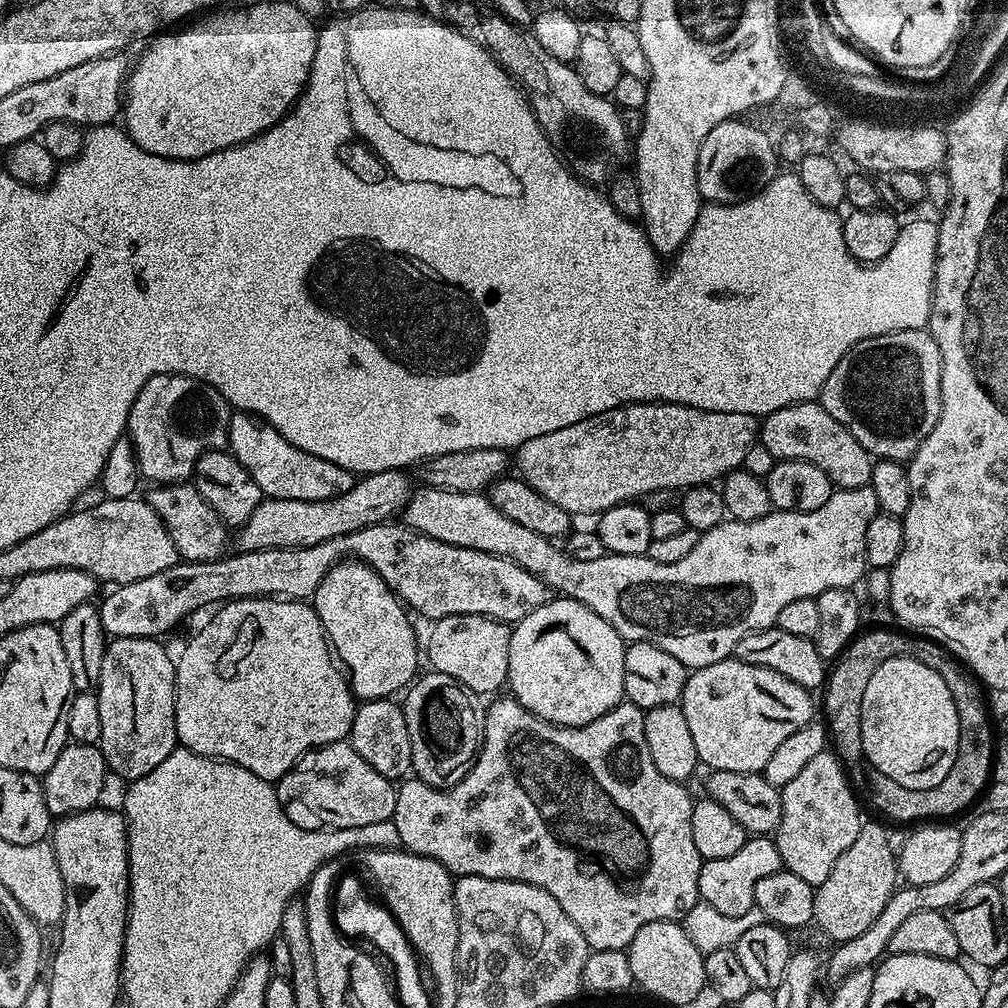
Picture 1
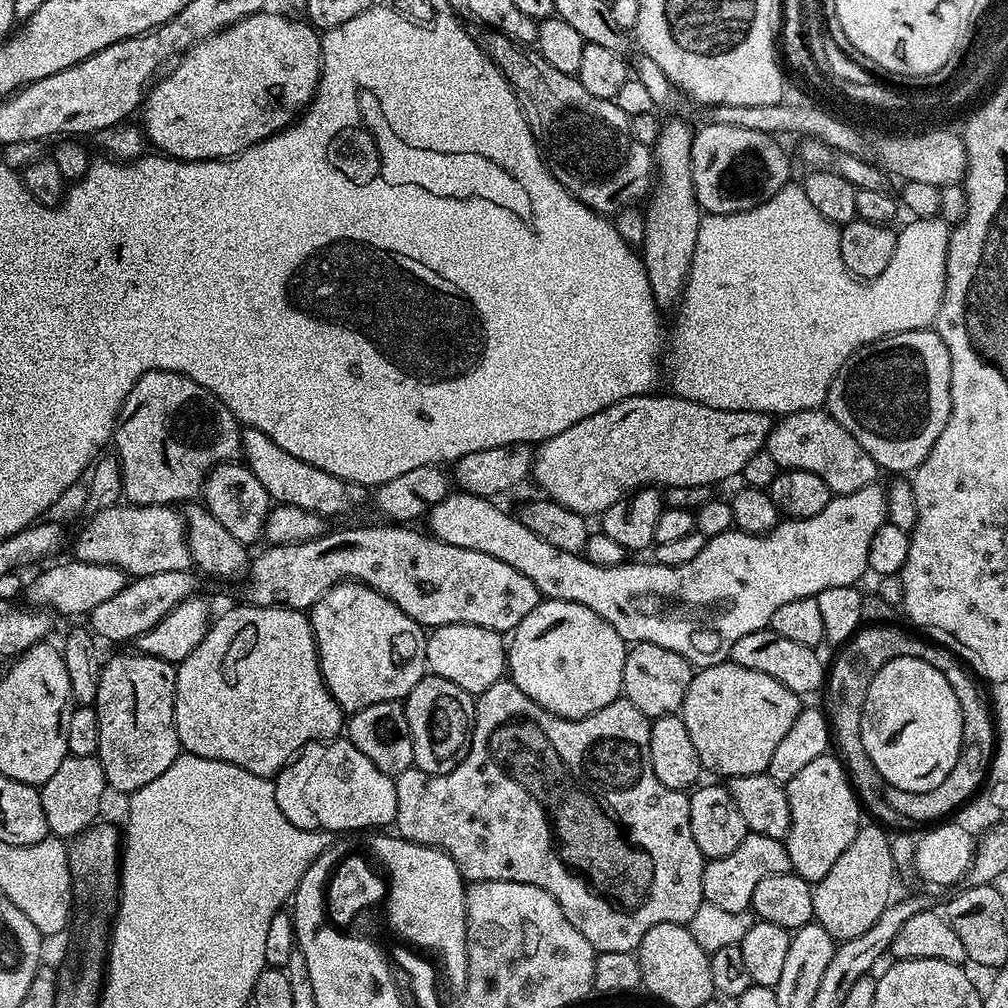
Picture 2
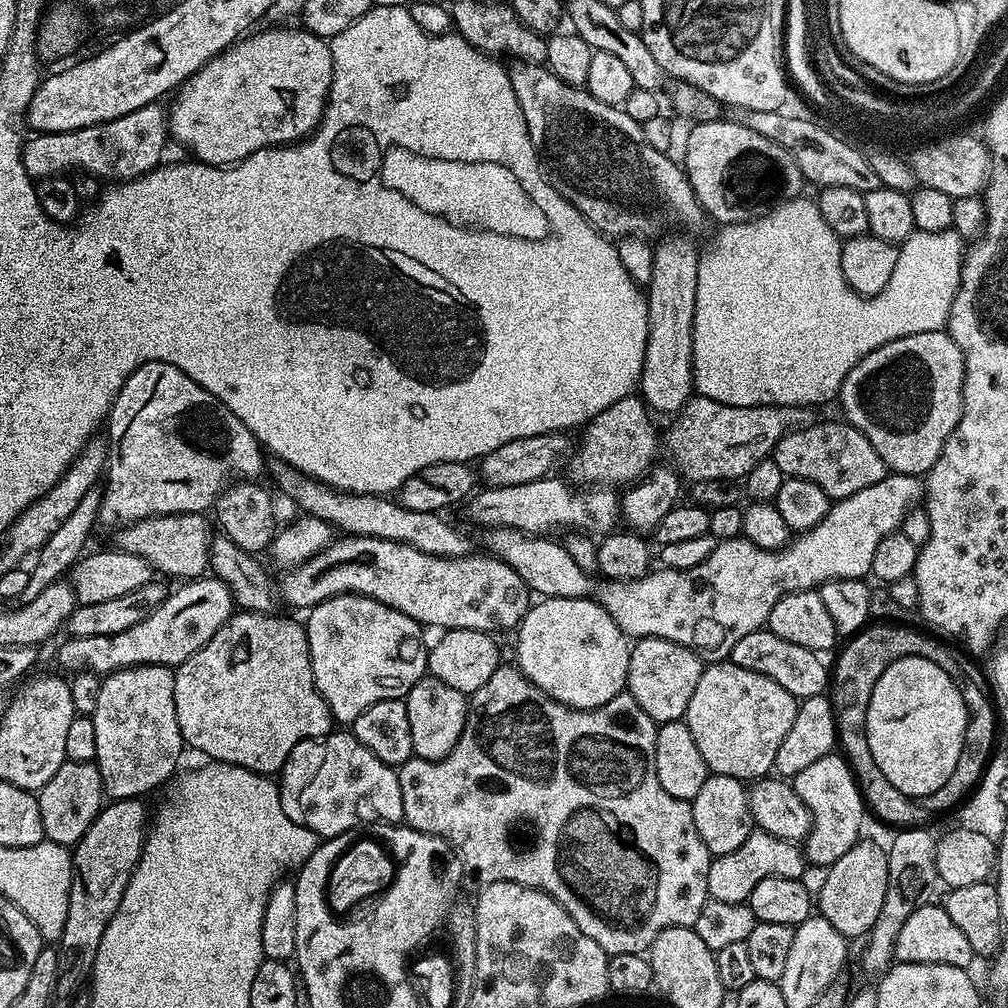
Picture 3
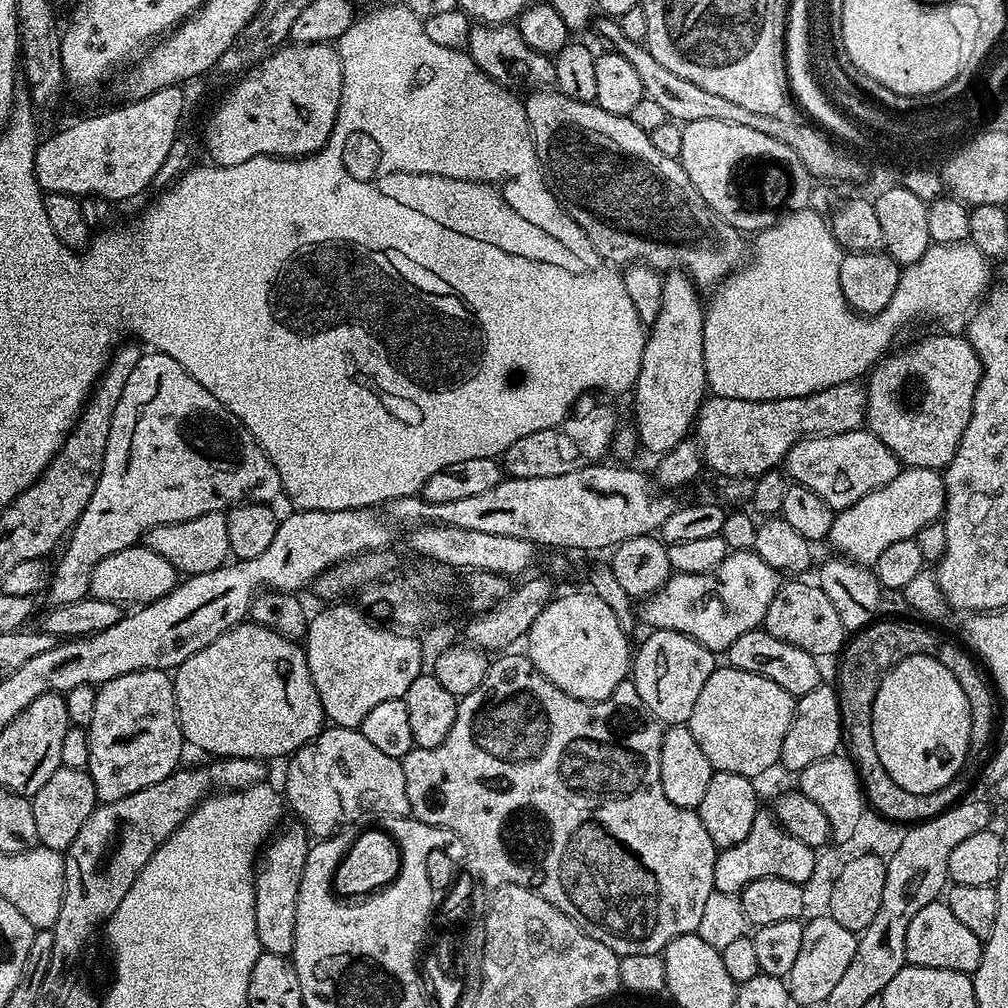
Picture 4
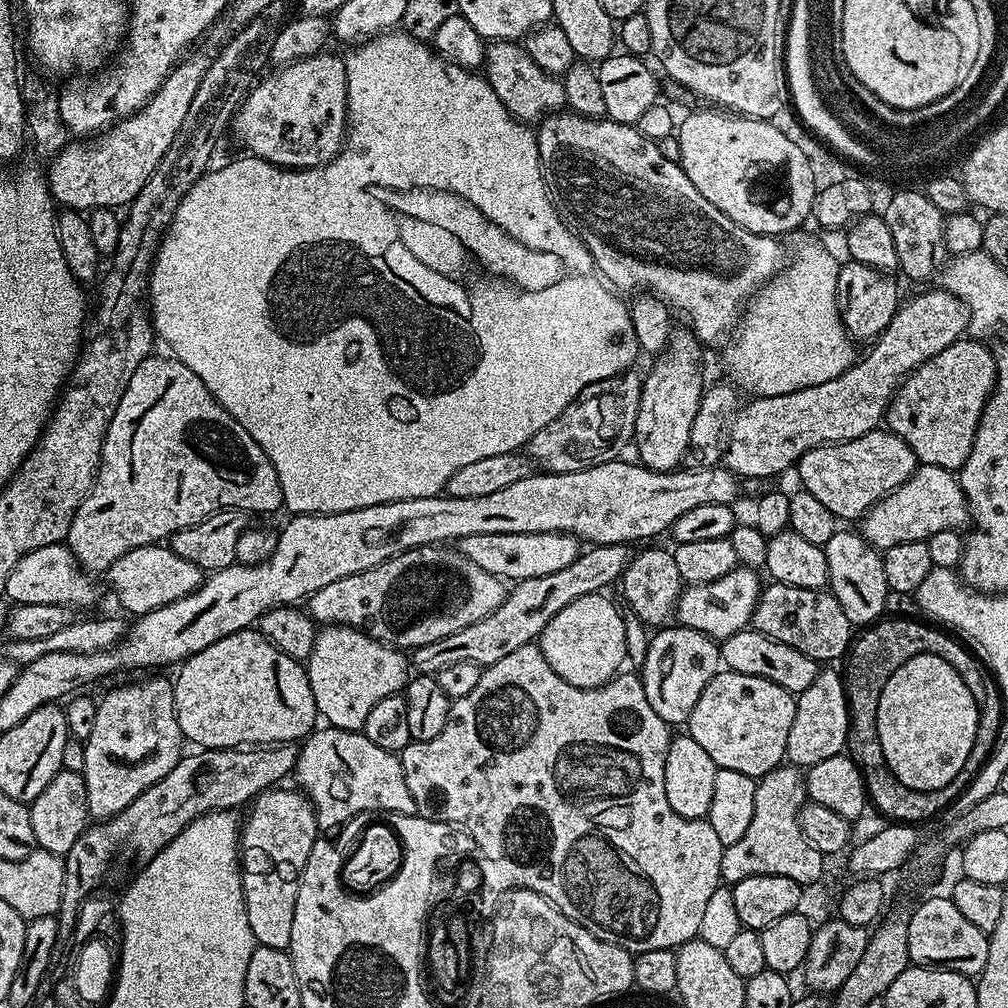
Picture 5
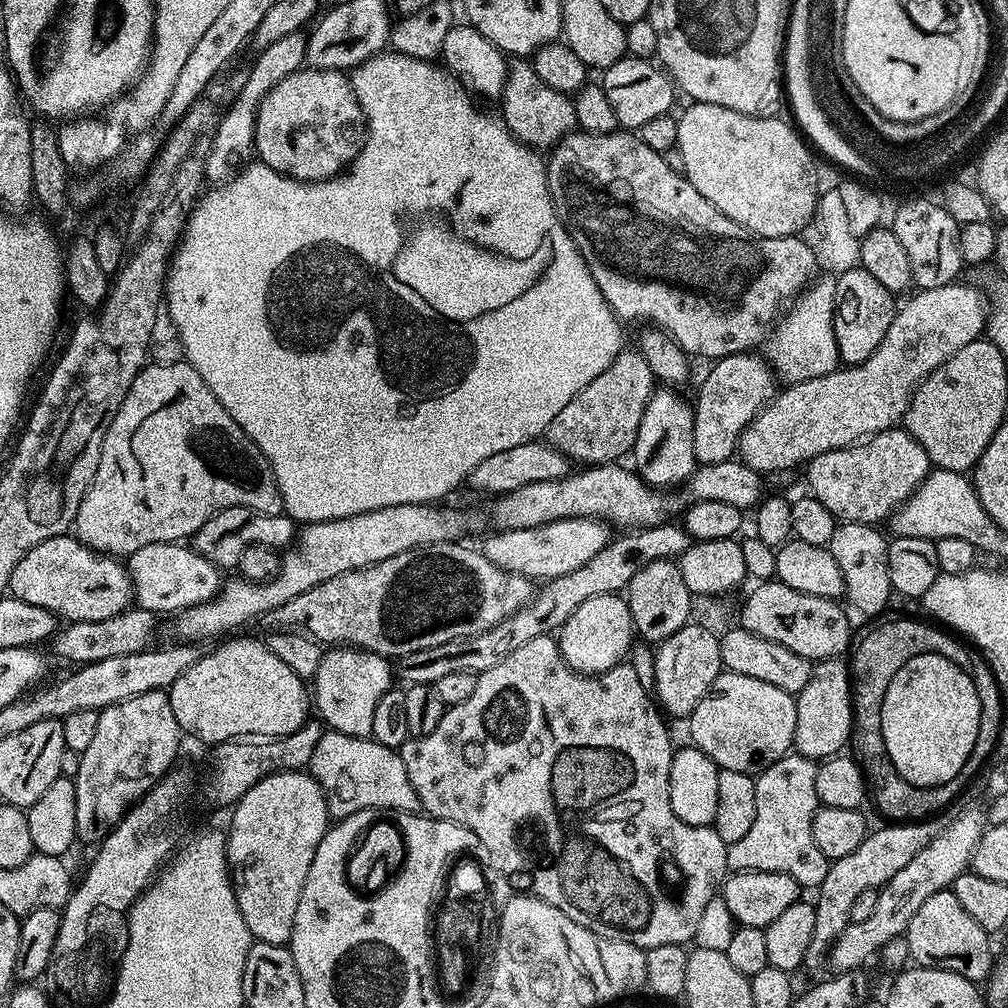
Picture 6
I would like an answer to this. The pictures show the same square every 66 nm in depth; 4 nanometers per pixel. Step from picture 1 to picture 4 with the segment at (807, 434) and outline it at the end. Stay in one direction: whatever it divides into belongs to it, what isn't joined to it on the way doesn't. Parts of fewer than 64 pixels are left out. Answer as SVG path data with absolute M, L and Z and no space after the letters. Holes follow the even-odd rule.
M864 426L842 434L808 436L798 441L794 446L790 446L790 450L785 454L782 468L789 481L814 490L814 494L818 494L818 498L822 498L822 502L826 502L826 506L834 510L854 506L858 498L866 498L866 494L886 486L886 482L894 482L896 475L902 471L900 459L888 449L886 442L882 442L882 438L878 438Z

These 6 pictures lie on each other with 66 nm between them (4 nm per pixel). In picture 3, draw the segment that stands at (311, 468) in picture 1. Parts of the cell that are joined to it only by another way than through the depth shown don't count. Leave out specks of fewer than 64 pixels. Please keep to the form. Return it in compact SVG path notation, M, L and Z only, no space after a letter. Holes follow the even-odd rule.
M273 463L272 476L276 484L297 504L303 515L313 516L326 521L341 533L349 536L373 536L386 538L414 546L435 556L467 556L473 551L472 544L464 532L459 532L454 525L439 512L423 512L404 508L395 499L382 496L370 496L357 492L340 492L303 474L288 464Z

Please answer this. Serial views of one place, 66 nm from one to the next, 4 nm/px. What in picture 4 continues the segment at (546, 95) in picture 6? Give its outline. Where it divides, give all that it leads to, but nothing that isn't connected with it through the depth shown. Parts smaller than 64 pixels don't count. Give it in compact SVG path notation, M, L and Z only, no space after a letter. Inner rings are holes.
M473 23L468 34L466 51L491 80L503 84L509 90L544 90L556 83L553 57L534 50L534 46L530 46L522 38L515 23Z

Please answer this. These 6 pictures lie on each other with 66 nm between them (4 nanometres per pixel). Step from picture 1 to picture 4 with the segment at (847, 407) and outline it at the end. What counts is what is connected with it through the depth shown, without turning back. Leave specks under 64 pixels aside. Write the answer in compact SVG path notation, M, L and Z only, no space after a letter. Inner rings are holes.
M948 335L952 336L928 336L905 352L893 351L885 355L866 376L866 427L869 432L882 438L882 442L886 442L888 449L900 459L901 465L909 468L947 468L970 422L974 394L978 390L984 367L980 364L980 355L974 350L967 335Z

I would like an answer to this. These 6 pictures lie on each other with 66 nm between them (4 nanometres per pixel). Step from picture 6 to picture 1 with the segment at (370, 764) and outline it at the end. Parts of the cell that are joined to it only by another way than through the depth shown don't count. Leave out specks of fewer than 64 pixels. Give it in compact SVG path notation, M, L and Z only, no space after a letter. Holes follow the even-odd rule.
M348 742L313 748L281 780L275 781L274 787L286 818L306 830L370 826L370 822L391 820L397 789Z

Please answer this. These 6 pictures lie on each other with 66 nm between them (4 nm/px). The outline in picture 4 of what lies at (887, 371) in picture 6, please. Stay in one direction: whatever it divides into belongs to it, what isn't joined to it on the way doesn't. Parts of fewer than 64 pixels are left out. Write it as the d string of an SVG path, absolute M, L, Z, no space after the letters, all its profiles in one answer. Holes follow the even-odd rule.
M835 384L802 398L777 400L731 400L709 395L700 405L694 425L703 467L713 468L716 476L758 477L783 465L790 446L808 436L842 434L861 427L866 420L866 392L856 387L860 386Z

